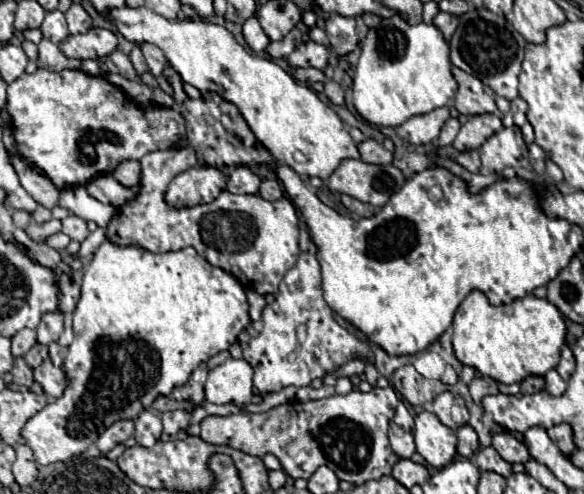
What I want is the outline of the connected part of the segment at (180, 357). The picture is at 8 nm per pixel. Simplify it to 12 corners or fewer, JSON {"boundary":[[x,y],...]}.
{"boundary":[[105,241],[67,387],[23,427],[81,455],[229,349],[245,289],[195,249]]}

